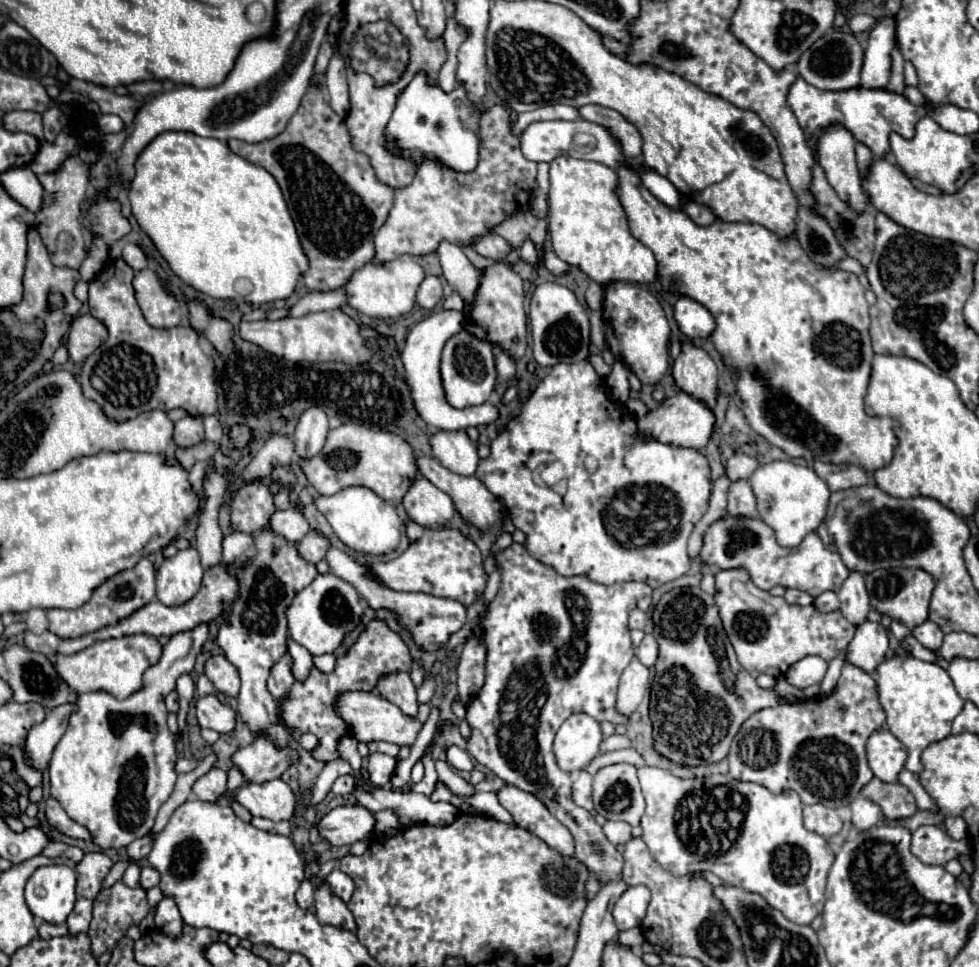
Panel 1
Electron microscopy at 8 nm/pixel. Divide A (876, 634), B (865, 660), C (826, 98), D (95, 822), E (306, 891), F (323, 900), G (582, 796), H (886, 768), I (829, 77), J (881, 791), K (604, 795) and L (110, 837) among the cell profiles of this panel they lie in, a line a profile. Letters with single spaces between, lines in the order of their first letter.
A B
C
D L
E
F
G
H
I
J
K

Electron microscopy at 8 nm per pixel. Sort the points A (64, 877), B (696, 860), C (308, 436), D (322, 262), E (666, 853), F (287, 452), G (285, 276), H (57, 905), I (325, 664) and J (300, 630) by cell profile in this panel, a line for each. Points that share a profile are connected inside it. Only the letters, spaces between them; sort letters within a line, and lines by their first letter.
A H
B E
C
D
F
G
I
J

